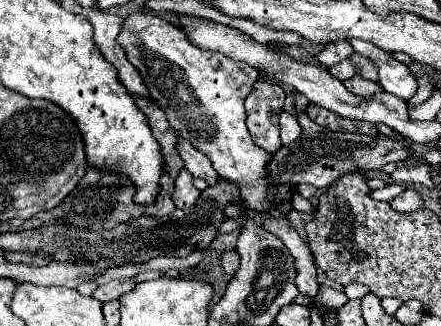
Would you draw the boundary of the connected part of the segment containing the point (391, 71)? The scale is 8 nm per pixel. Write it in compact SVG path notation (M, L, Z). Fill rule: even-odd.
M347 41L355 53L371 59L377 67L379 83L385 91L395 93L403 101L409 101L417 91L417 79L407 71L407 65L393 59L389 53L383 53L381 49L375 49L375 45L369 45L367 41Z

